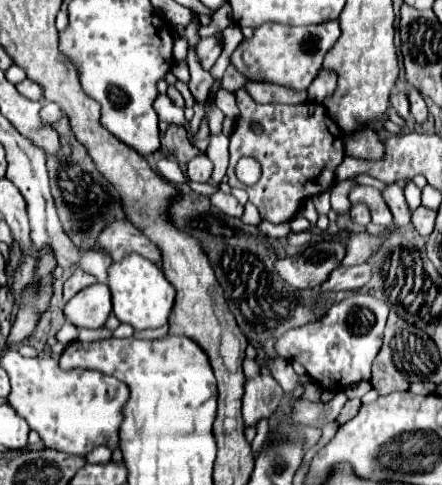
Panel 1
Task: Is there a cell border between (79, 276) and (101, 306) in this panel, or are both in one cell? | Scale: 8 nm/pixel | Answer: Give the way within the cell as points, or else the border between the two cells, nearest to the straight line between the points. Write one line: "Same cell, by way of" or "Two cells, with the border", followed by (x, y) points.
Two cells, with the border (66, 302), (69, 302), (77, 293), (79, 293), (79, 291), (85, 289), (85, 287), (96, 285), (98, 282)

